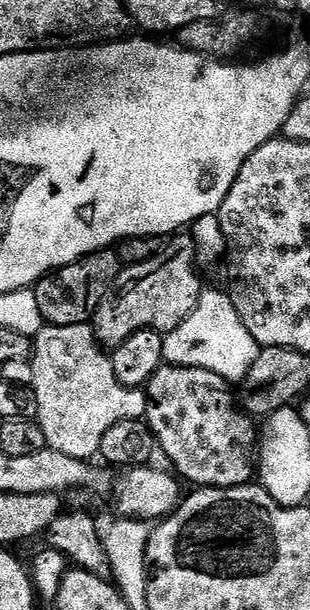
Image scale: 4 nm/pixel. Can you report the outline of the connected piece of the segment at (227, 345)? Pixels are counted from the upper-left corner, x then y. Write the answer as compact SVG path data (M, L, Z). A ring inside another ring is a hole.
M202 291L193 313L175 330L164 333L164 363L184 368L202 368L230 382L244 381L259 351L255 338L243 326L231 298L224 291Z

